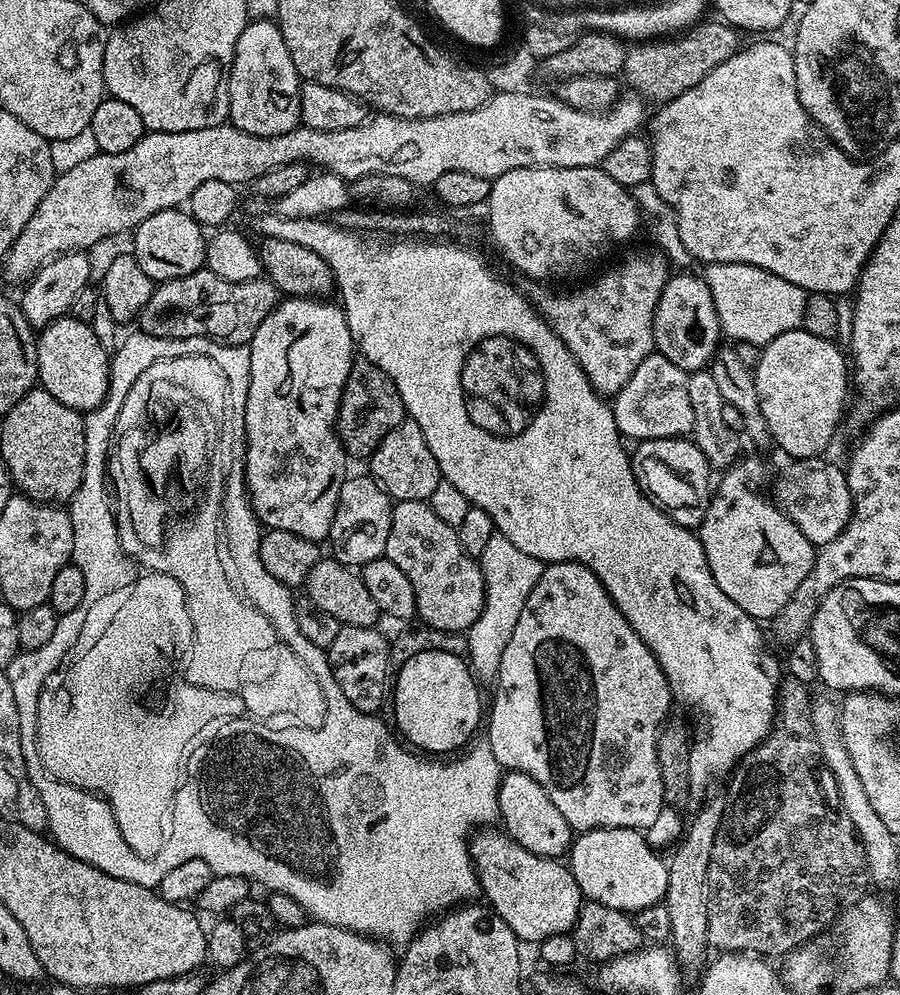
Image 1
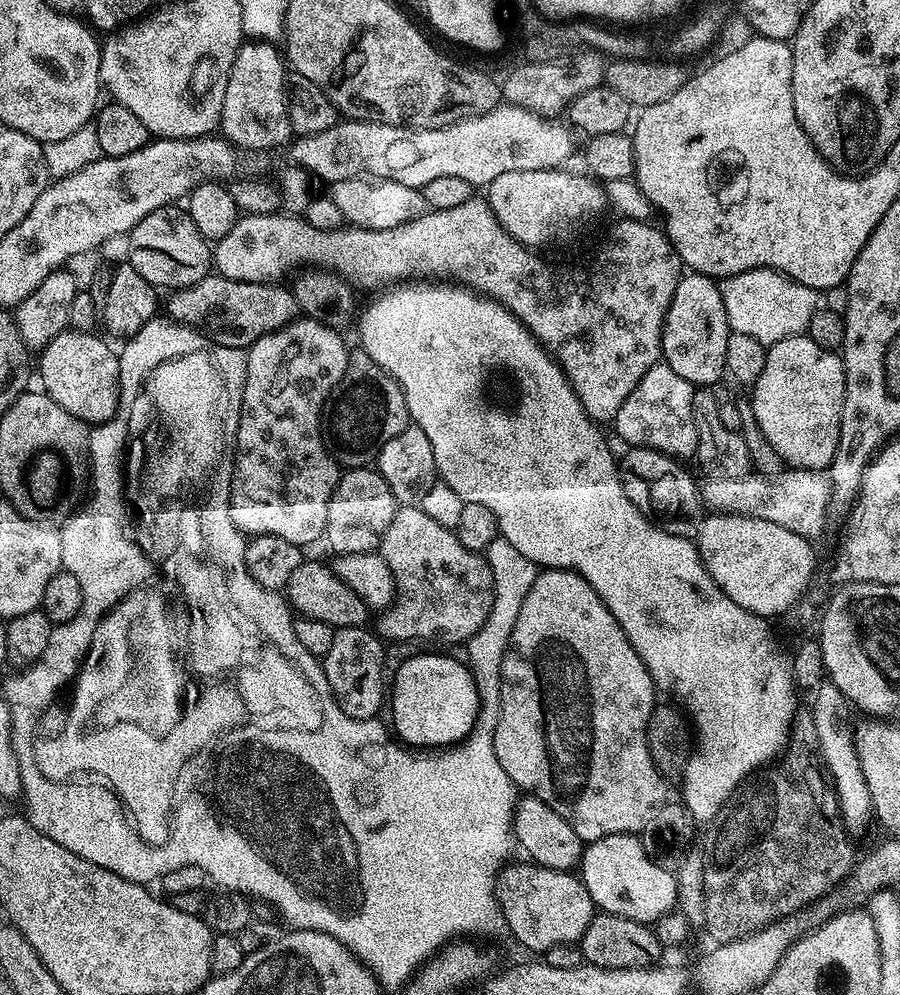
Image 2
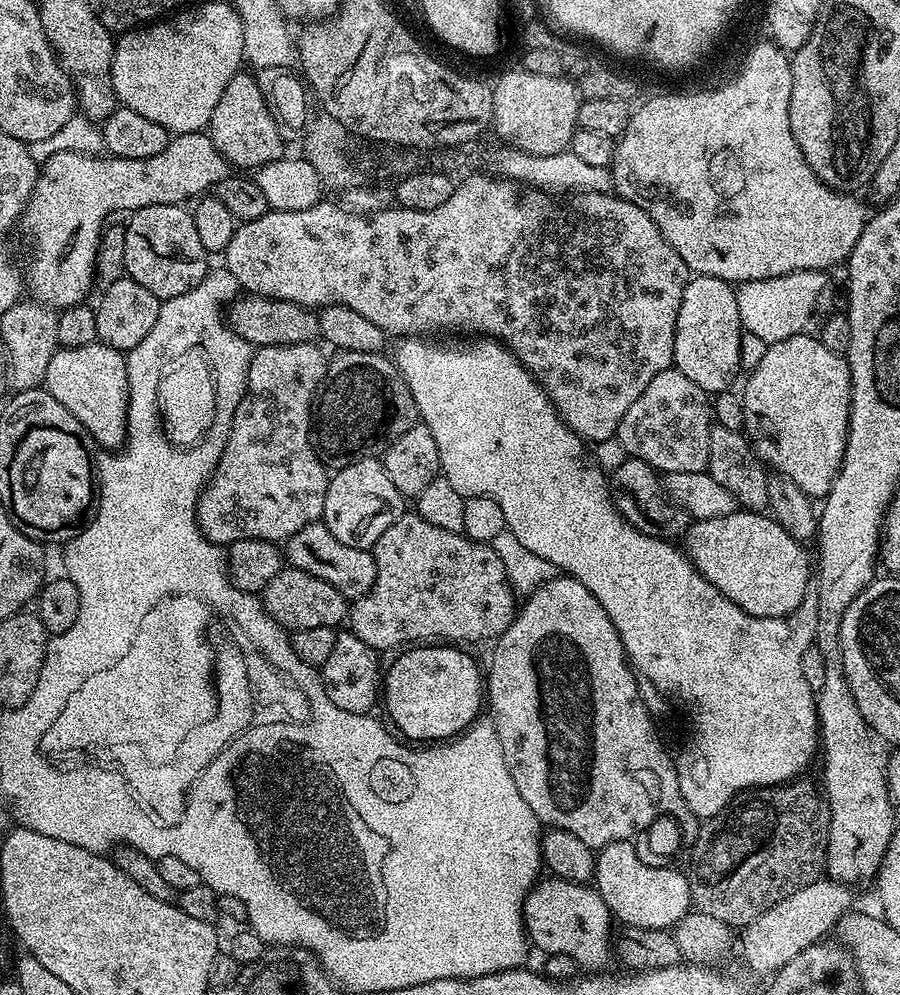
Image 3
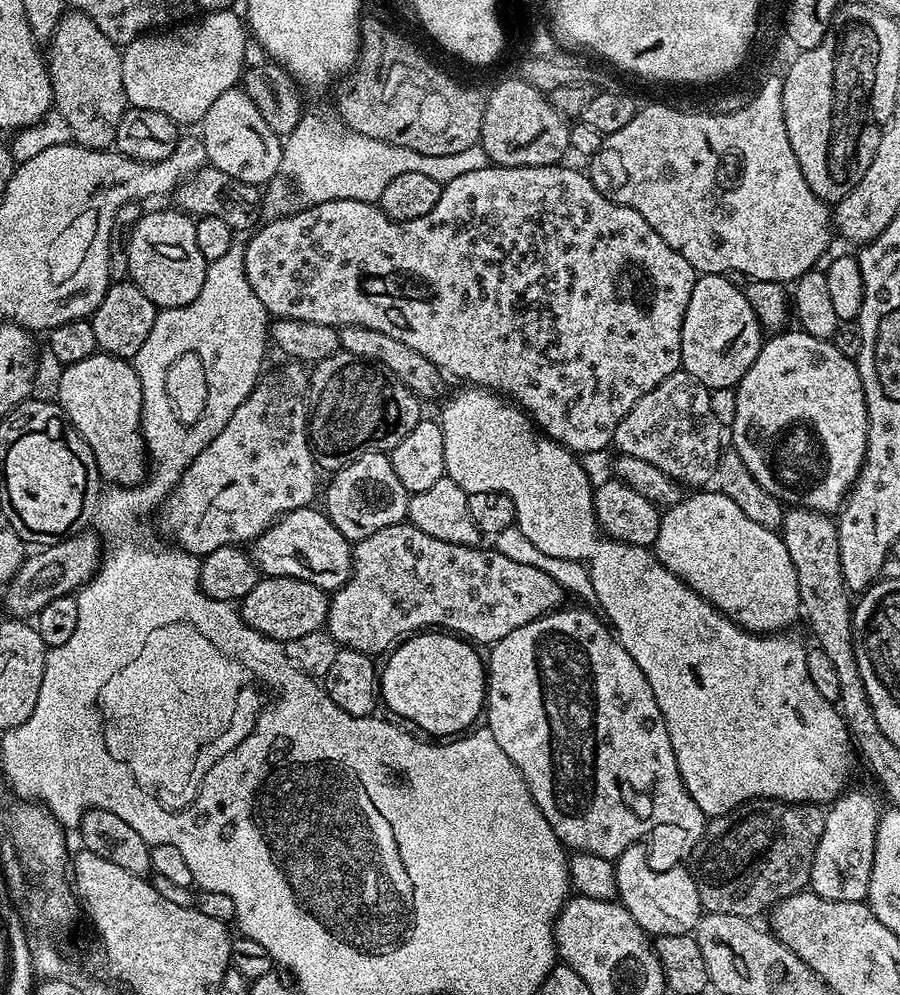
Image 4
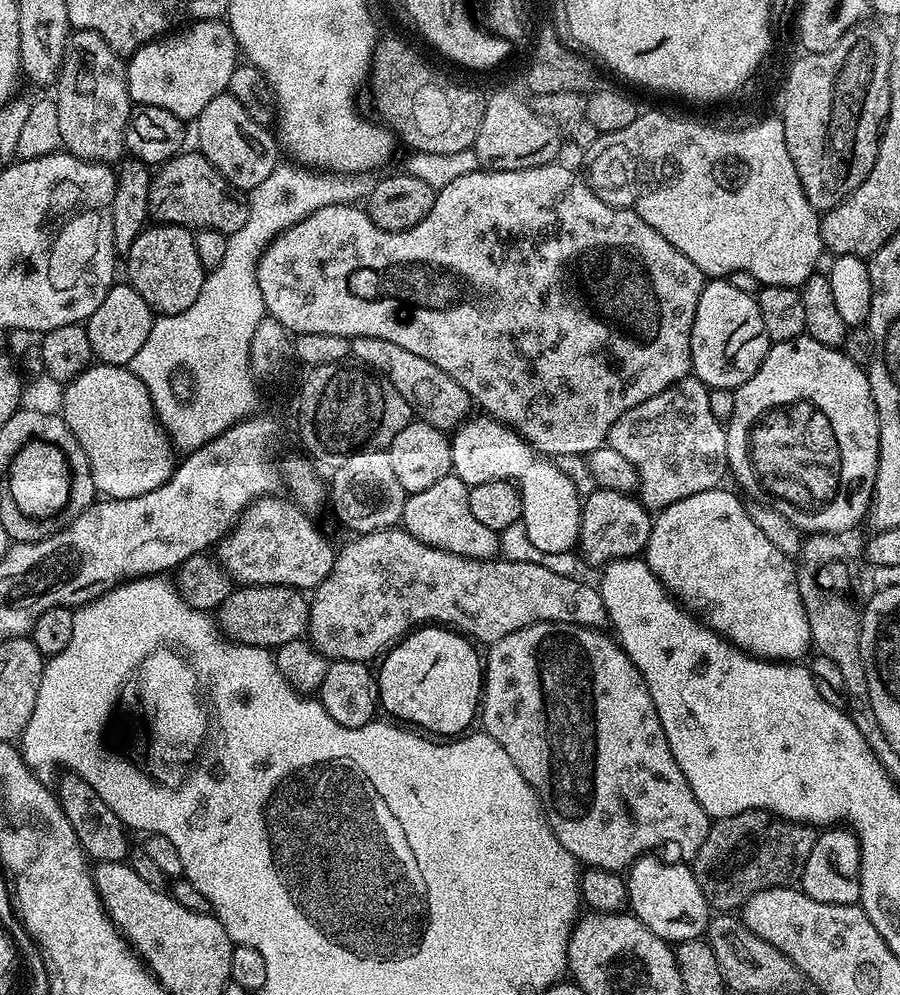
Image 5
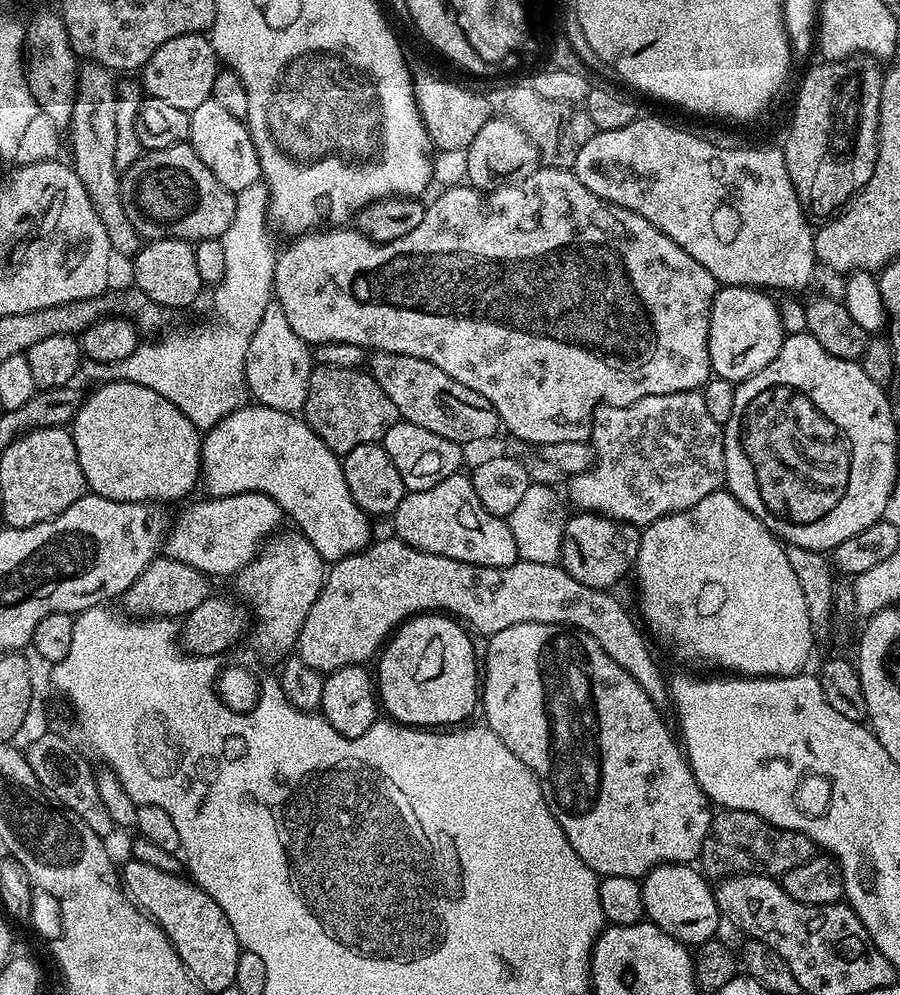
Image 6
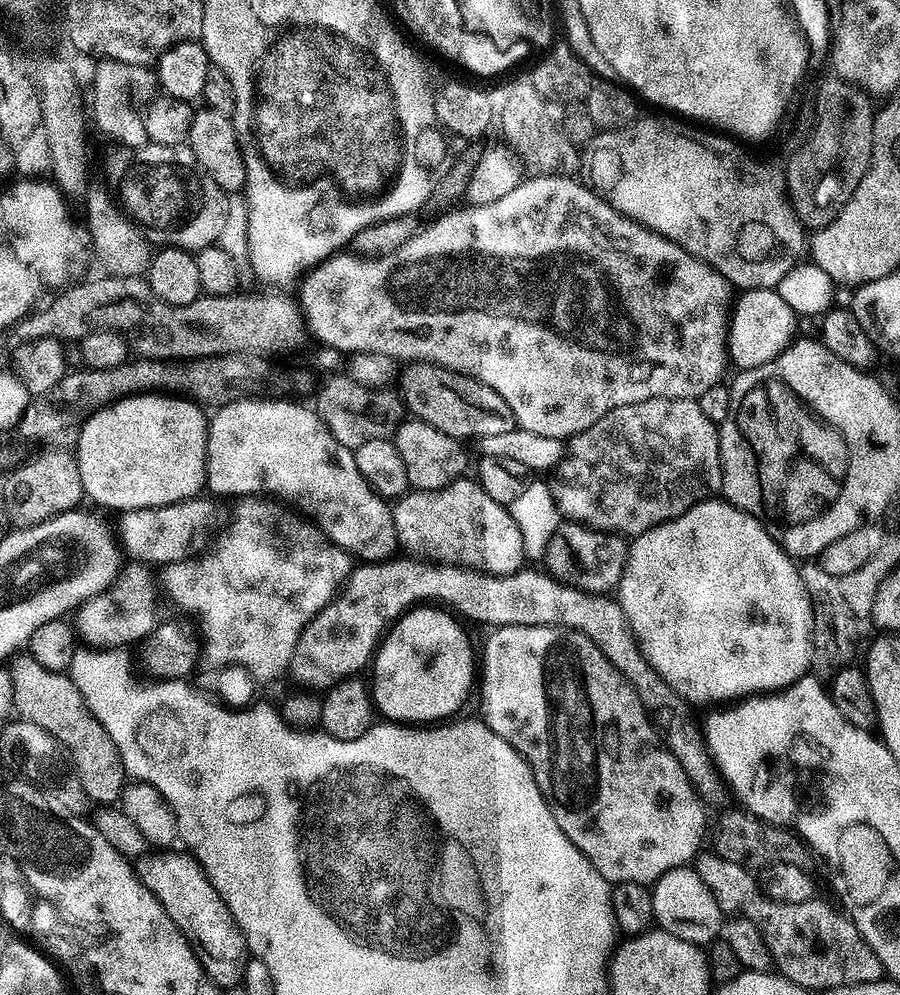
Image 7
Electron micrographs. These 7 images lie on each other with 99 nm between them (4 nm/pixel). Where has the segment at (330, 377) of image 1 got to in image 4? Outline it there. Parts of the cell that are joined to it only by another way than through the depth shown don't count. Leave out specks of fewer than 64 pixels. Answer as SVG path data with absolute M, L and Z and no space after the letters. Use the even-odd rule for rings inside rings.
M288 362L277 372L265 371L246 402L242 402L242 406L234 410L230 422L222 426L222 434L215 436L210 446L192 459L180 481L172 485L171 494L158 512L175 547L203 558L222 546L244 546L261 536L281 516L309 507L315 501L312 499L316 496L318 465L308 442L308 378L309 373L296 362Z

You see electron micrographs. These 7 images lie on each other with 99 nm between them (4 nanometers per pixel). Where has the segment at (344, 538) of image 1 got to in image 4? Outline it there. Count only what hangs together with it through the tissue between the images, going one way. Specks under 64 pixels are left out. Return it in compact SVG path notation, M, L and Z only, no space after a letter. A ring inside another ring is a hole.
M385 453L362 454L362 458L350 462L345 468L335 469L331 476L323 507L330 522L338 526L348 541L355 542L370 534L378 534L378 530L386 530L386 526L394 526L407 517L410 494L406 486L398 482L398 474L394 474L392 461Z

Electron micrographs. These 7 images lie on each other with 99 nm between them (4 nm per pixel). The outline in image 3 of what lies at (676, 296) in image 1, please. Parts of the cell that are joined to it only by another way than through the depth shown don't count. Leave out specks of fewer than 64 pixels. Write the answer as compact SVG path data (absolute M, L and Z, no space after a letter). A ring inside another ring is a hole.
M693 275L678 306L673 365L686 374L694 386L709 394L729 391L736 372L741 371L739 340L742 327L736 293L737 289L722 278Z

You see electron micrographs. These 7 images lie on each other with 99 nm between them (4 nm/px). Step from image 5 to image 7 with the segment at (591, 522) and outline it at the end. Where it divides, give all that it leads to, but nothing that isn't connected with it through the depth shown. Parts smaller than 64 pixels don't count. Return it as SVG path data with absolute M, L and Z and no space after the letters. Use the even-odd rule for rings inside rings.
M562 522L546 546L542 564L548 575L562 584L569 584L583 592L608 594L619 585L627 557L625 537L610 532L595 532L583 524Z

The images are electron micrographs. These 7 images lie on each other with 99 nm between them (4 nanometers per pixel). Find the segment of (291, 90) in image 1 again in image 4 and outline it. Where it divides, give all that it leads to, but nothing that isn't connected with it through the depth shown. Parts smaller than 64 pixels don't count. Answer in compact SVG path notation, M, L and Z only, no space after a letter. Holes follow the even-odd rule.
M237 86L226 90L226 94L222 94L214 101L214 106L210 106L210 110L206 110L203 120L198 125L198 135L204 142L204 149L208 155L207 163L211 167L222 170L222 174L226 174L232 180L264 186L280 172L281 137L277 136L274 130L270 130L270 126L266 126L266 118L262 118L262 114L258 114L258 106L254 106L254 102L250 102L243 87Z

